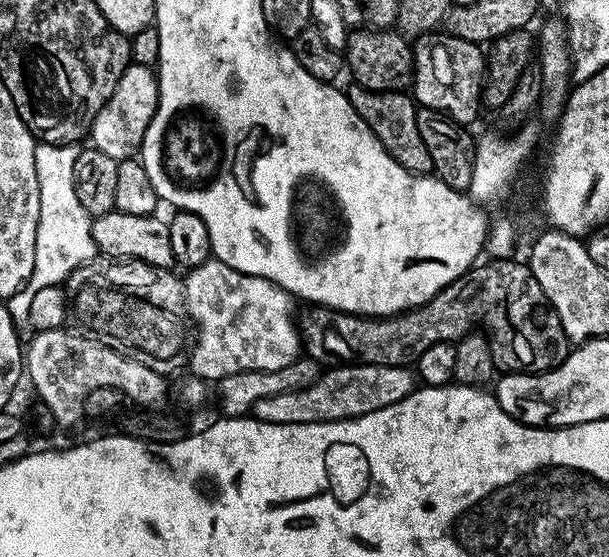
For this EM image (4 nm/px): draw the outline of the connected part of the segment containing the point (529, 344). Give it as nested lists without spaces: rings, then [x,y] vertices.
[[[516,259],[496,260],[494,263],[488,263],[479,273],[479,290],[476,291],[471,285],[463,285],[456,283],[448,288],[443,289],[440,293],[428,301],[426,305],[418,305],[416,309],[406,309],[403,313],[396,313],[394,317],[361,317],[357,313],[343,313],[340,309],[330,309],[327,306],[308,306],[303,315],[299,317],[300,342],[306,356],[311,357],[323,367],[334,367],[337,365],[405,365],[408,367],[414,366],[418,362],[421,355],[425,355],[425,351],[429,351],[429,347],[433,347],[433,343],[445,343],[450,341],[457,342],[466,335],[469,327],[474,321],[483,321],[482,328],[485,330],[485,336],[491,354],[495,360],[496,370],[506,371],[508,373],[546,373],[548,369],[555,369],[564,359],[566,359],[569,352],[569,342],[565,335],[565,327],[561,327],[561,319],[557,315],[557,311],[549,303],[549,299],[545,295],[545,291],[541,291],[541,283],[537,283],[537,279],[533,275],[530,264],[523,265]]]

